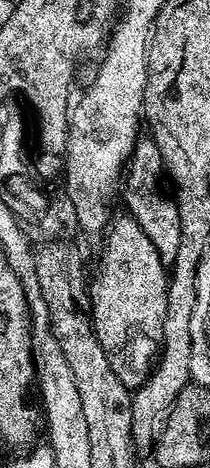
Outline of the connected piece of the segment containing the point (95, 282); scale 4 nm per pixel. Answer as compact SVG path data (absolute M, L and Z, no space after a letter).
M127 213L121 216L121 219L120 216L113 218L103 232L104 248L96 263L96 276L90 279L92 324L114 377L118 377L122 385L135 389L148 380L148 374L157 362L163 337L169 272L150 237L142 233L142 225Z

